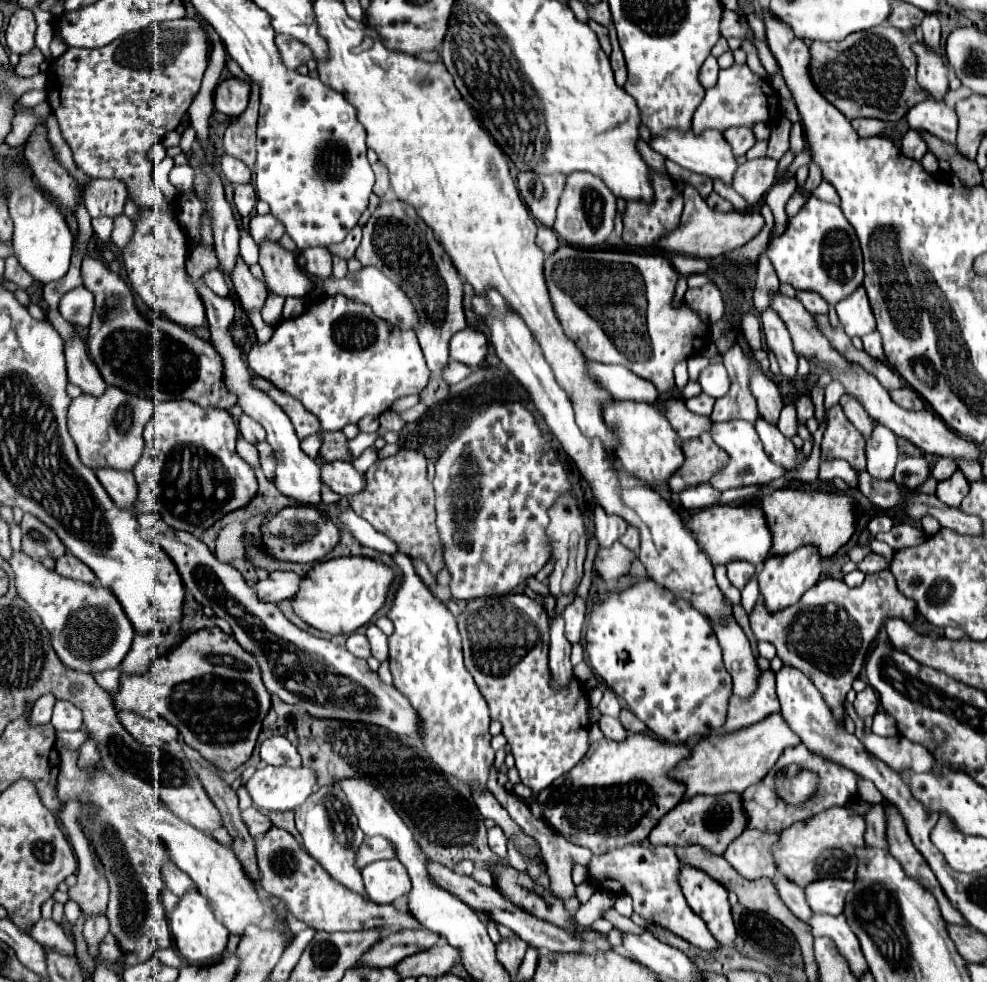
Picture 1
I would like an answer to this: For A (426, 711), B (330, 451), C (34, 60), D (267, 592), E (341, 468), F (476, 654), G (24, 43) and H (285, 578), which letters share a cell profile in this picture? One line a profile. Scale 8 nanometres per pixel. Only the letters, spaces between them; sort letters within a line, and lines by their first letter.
A
B
C
D H
E
F
G

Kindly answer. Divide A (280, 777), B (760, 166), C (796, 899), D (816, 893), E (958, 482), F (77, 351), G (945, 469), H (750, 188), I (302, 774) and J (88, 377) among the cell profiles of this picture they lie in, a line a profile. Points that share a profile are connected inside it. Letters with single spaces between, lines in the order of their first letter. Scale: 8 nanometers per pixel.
A I
B H
C
D
E
F J
G

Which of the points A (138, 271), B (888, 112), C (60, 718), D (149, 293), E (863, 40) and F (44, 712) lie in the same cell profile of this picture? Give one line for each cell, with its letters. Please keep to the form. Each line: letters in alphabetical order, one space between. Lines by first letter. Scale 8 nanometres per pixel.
A D
B E
C
F

